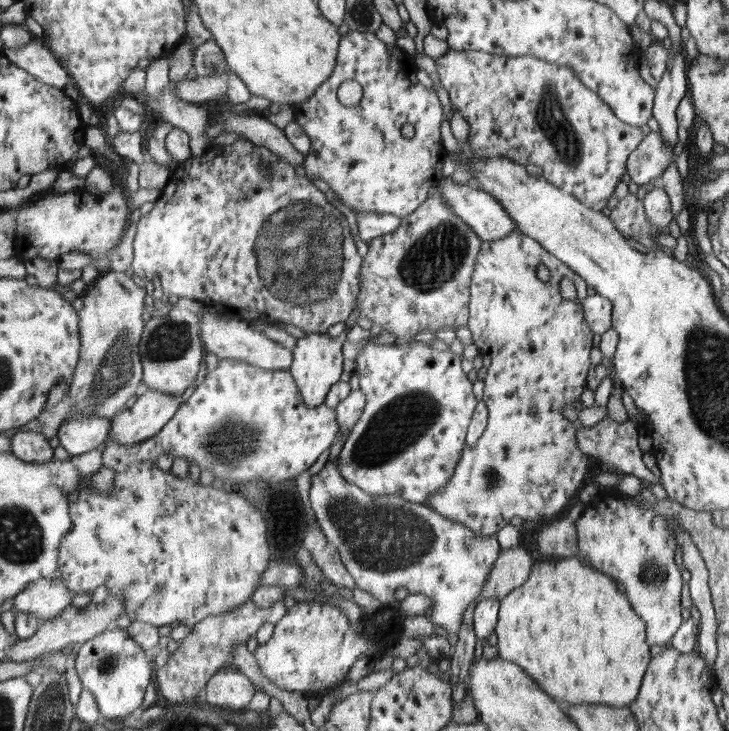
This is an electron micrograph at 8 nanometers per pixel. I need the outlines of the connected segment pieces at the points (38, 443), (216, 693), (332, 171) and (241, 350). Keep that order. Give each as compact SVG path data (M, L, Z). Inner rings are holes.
M13 430L8 433L11 441L11 452L26 462L50 462L52 448L48 446L44 434L34 431Z
M224 668L206 684L206 701L222 708L241 709L255 696L255 686L245 674Z
M349 31L341 40L338 60L333 74L326 84L318 88L306 103L294 108L294 121L311 140L311 148L305 157L302 173L311 178L324 180L348 208L356 211L392 214L400 218L413 212L426 200L430 186L436 186L444 178L443 168L447 154L442 143L442 106L436 92L426 90L416 80L416 64L408 62L404 51L396 50L382 42L375 33ZM355 81L362 86L362 100L358 106L343 106L336 98L342 82ZM404 124L412 124L415 135L405 138L400 133Z
M206 307L200 312L199 319L202 320L202 340L206 340L206 350L215 354L219 361L233 359L254 367L274 371L290 368L292 352L255 329L250 321L232 317L230 322L225 322L218 317L215 309Z

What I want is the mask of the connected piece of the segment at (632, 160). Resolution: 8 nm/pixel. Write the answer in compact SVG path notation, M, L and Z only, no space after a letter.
M651 132L630 154L627 171L632 182L638 186L650 182L656 182L656 186L661 186L661 176L666 168L672 165L674 158L673 150L665 144L662 135L659 132Z

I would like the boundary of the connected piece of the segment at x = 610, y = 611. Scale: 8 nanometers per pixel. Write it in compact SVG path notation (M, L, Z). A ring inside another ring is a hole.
M570 557L568 559L553 559L552 562L540 562L532 566L532 572L528 581L522 587L516 588L510 595L500 601L499 617L495 634L498 636L498 655L502 660L510 660L518 664L526 673L538 684L542 686L544 692L548 693L554 701L566 702L568 704L606 704L614 707L626 707L632 703L639 694L643 676L650 664L654 653L650 652L650 646L646 640L646 624L643 622L632 608L624 592L612 578L602 572L592 568L586 560Z

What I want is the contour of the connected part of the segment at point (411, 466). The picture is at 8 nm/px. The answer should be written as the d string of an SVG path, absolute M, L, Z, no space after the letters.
M368 340L354 360L354 373L358 374L360 390L366 395L365 410L350 430L337 462L342 476L370 496L398 494L404 500L425 504L434 492L449 484L462 459L468 424L476 406L472 382L462 372L463 358L450 349L440 351L429 345L421 341L376 345Z

